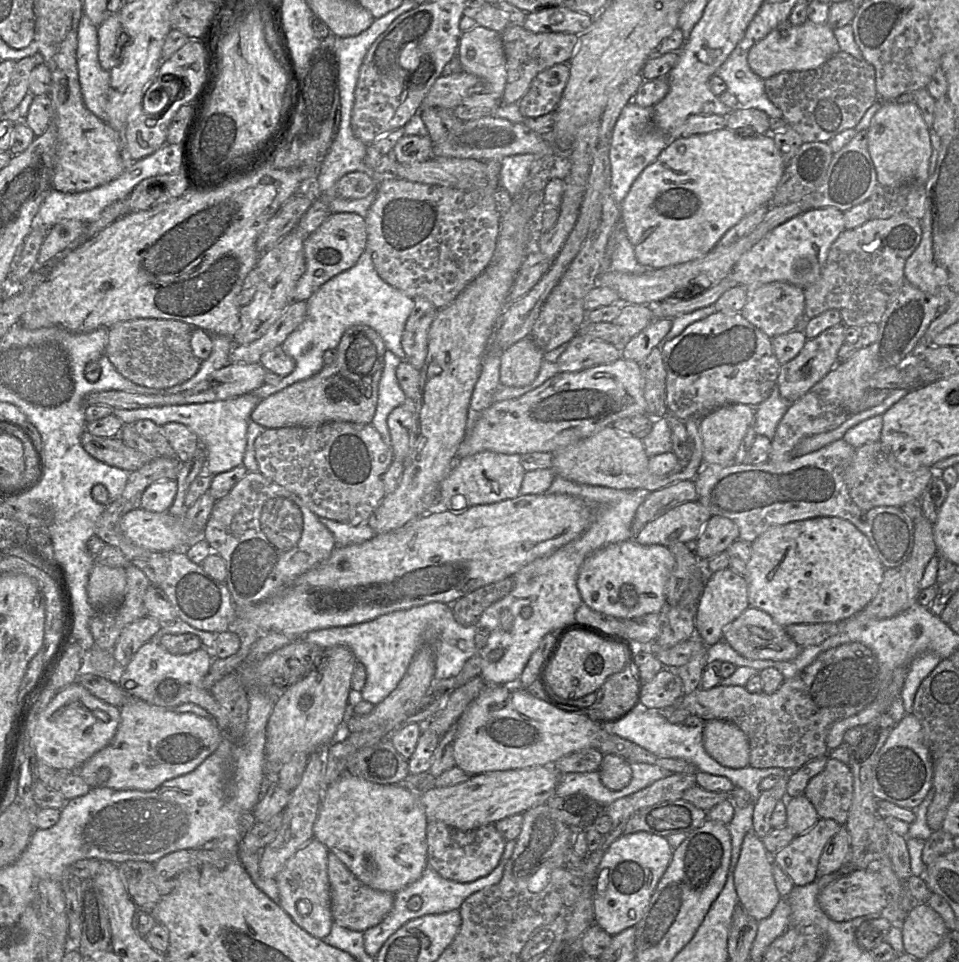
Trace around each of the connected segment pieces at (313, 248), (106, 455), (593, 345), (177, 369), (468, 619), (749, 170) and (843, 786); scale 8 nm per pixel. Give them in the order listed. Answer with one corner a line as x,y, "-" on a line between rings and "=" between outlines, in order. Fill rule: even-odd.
332,213
304,242
306,269
296,284
294,301
307,301
329,279
352,268
365,252
366,241
364,218
355,213
=
85,430
81,436
81,444
97,460
129,472
142,468
151,460
145,454
127,446
119,436
100,437
=
576,335
567,343
556,365
560,373
576,373
602,364
611,364
621,357
619,348
612,344
=
139,318
115,323
109,329
106,356
116,369
128,380
154,389
167,389
192,378
200,368
201,360
193,353
191,337
193,329
190,324
170,319
=
510,576
480,587
457,599
451,606
456,621
463,626
475,624
482,612
508,595
513,586
514,577
=
726,127
710,133
674,139
660,153
658,158
652,164
648,165
634,181
627,196
620,204
620,222
634,248
635,256
640,264
652,269
660,269
699,259
709,253
719,243
724,234
741,219
761,205
771,203
777,185
786,168
775,146
773,136
767,134
756,136
755,138
743,139
739,137
741,134
742,132
739,133
=
829,757
824,770
808,782
804,795
821,819
832,819
841,826
845,825
853,798
853,775
849,766
836,758

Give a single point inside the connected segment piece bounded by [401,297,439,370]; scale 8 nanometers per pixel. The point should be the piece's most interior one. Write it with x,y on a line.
414,341

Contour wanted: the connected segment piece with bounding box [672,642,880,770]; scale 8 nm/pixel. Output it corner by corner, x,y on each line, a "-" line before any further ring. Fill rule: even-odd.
859,642
831,648
801,673
785,679
772,694
751,693
743,686
718,685
682,695
673,708
687,710
703,721
722,720
740,728
749,740
750,766
797,770
813,759
827,756
827,736
838,721
871,704
880,690
879,665
872,651

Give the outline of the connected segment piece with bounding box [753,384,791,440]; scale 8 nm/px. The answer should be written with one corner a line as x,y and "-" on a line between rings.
777,384
770,396
756,407
753,427
757,435
773,439
776,428
791,402
781,396

